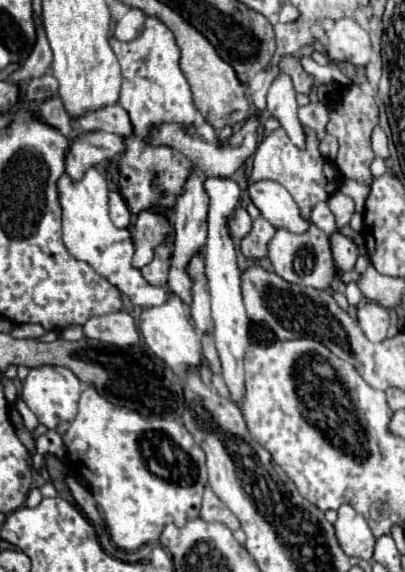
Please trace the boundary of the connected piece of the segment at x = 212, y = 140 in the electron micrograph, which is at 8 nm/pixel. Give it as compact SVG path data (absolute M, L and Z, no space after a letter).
M252 116L238 132L234 132L230 136L230 140L220 142L216 130L208 122L204 122L200 126L194 124L190 128L184 128L182 124L158 124L148 132L146 140L154 146L168 146L168 148L182 152L206 176L232 176L246 162L246 158L254 154L254 150L256 150L256 128L258 128L258 118Z

